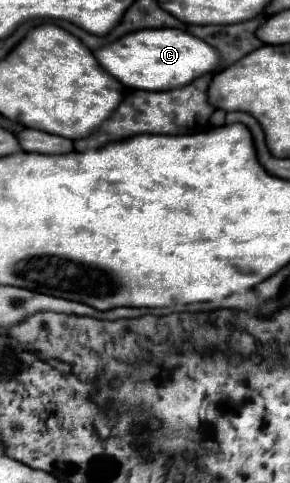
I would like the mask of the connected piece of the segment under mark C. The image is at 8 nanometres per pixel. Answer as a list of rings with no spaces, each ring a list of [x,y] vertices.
[[[140,29],[132,31],[100,49],[92,51],[100,67],[116,77],[124,87],[144,89],[144,91],[168,91],[184,87],[194,79],[216,71],[218,53],[214,47],[202,39],[182,31],[182,29]]]

